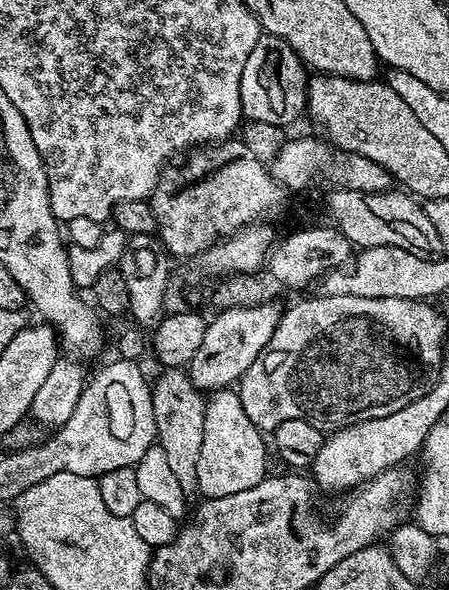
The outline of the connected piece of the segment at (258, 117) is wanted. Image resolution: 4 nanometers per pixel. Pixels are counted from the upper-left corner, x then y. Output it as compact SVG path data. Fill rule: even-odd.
M265 33L255 43L241 80L241 116L246 122L258 121L289 127L307 109L307 66L301 56L283 39Z

